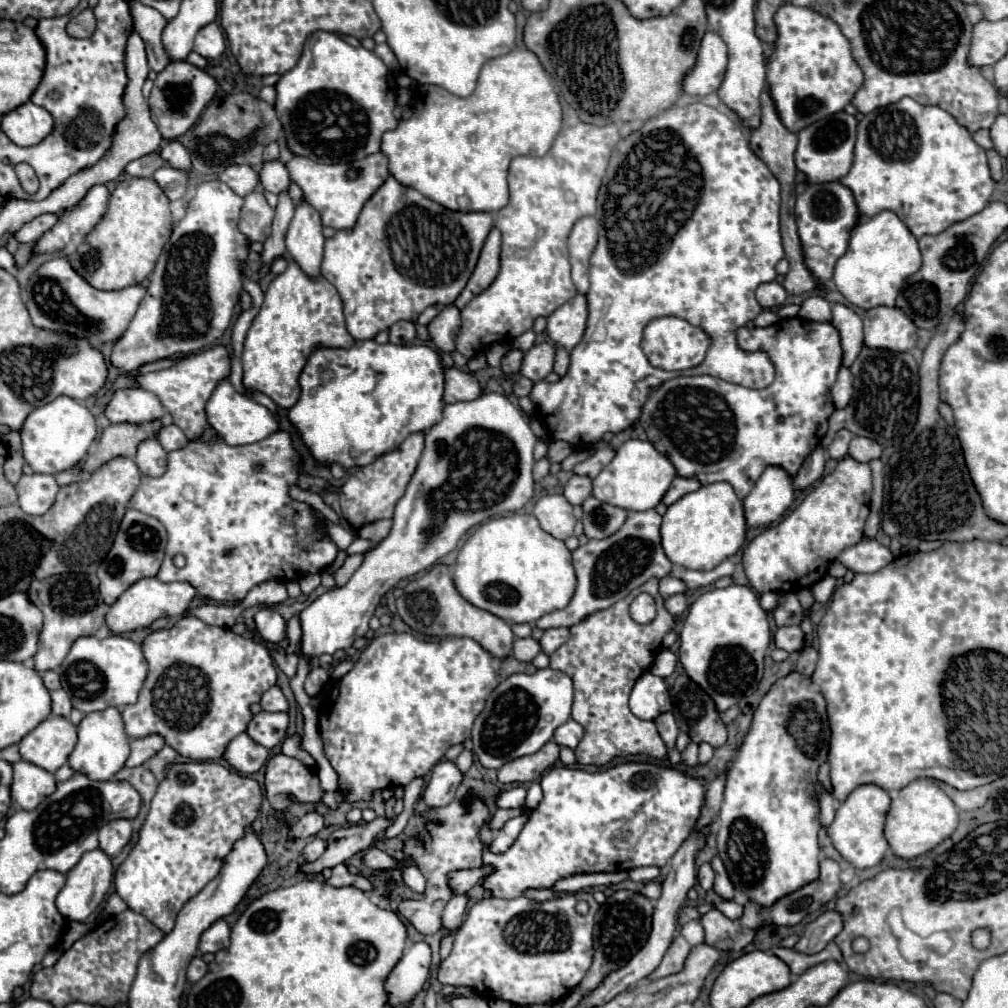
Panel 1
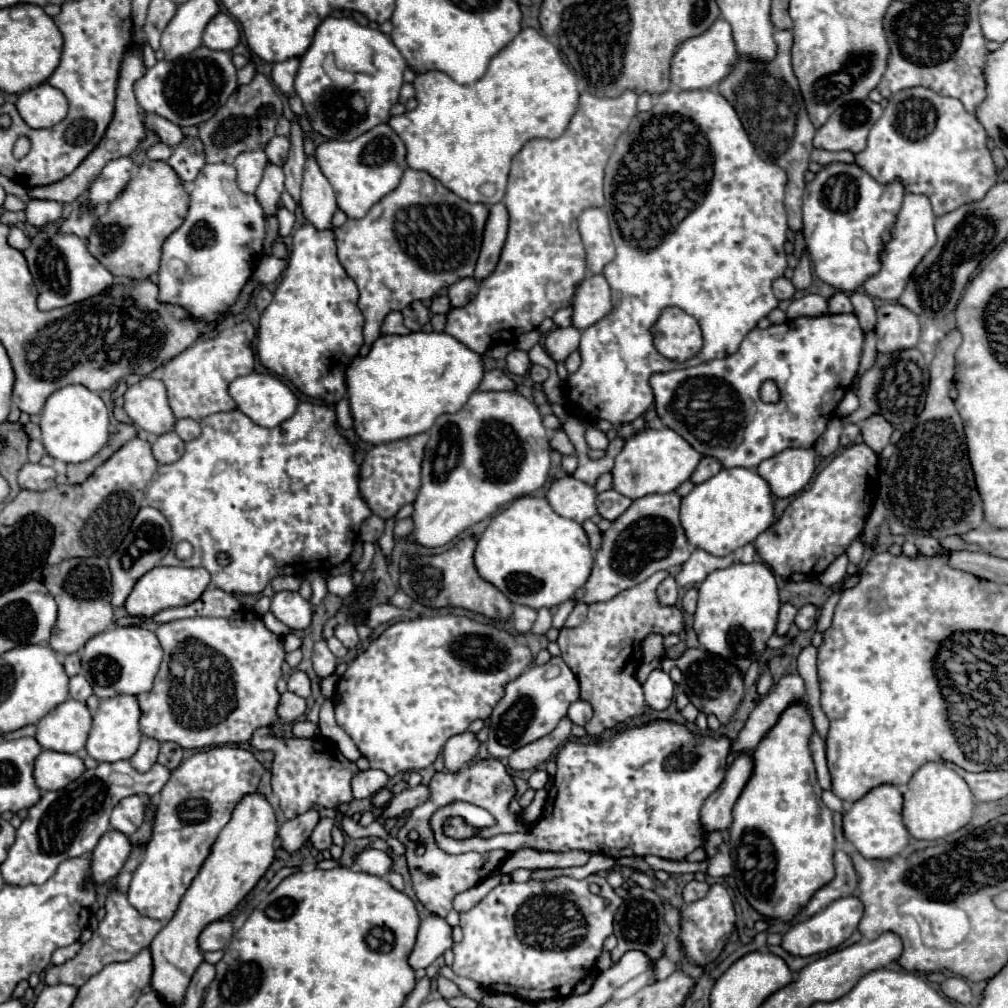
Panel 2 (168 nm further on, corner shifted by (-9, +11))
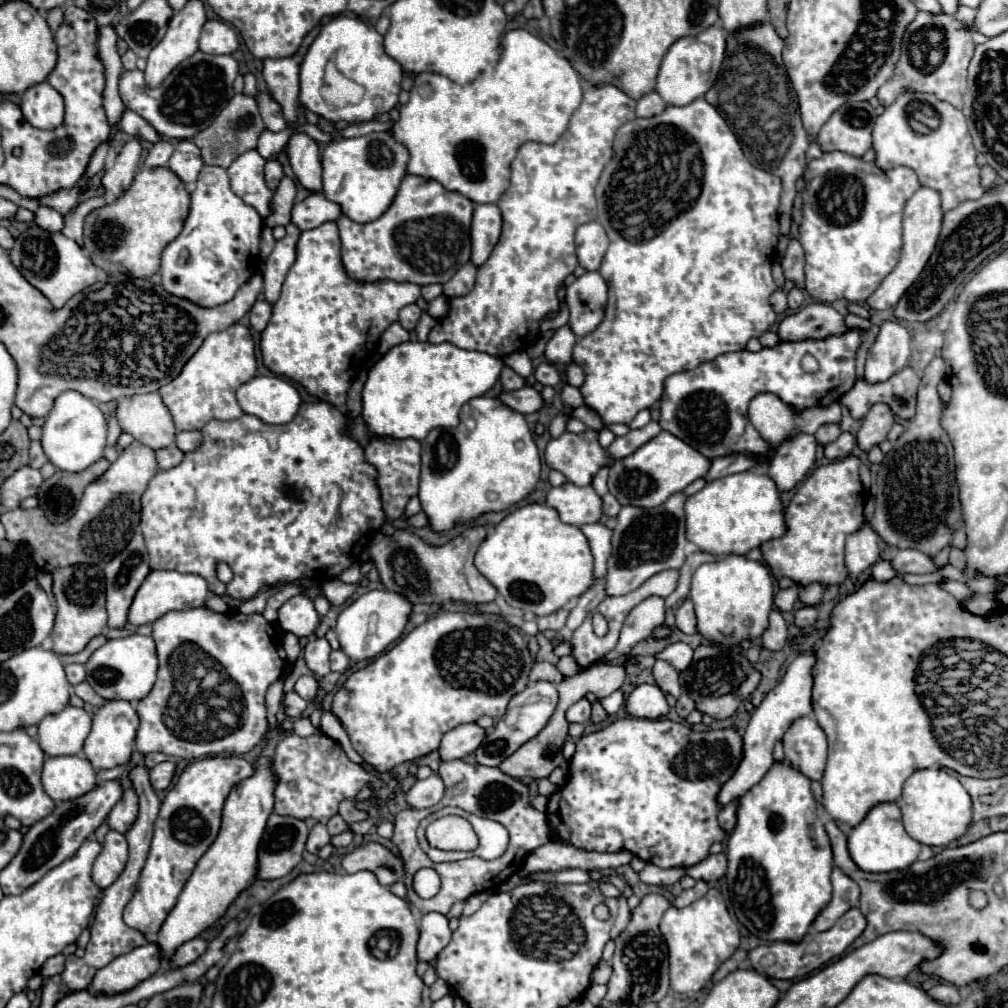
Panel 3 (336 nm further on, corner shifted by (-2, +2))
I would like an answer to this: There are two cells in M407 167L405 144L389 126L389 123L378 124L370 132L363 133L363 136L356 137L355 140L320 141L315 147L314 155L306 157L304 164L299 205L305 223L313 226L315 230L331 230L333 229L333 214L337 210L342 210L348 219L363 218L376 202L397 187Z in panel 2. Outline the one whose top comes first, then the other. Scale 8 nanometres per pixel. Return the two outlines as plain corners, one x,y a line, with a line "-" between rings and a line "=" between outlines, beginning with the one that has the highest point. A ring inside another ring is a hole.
389,123
378,124
370,132
363,133
363,136
356,137
355,140
320,141
319,145
315,147
314,158
315,161
318,161
321,172
335,191
338,210
342,210
348,219
363,218
376,202
397,187
403,176
403,171
408,167
405,144
389,126
=
314,155
306,157
299,205
306,224
320,231
333,229
333,214
338,210
335,191
321,172

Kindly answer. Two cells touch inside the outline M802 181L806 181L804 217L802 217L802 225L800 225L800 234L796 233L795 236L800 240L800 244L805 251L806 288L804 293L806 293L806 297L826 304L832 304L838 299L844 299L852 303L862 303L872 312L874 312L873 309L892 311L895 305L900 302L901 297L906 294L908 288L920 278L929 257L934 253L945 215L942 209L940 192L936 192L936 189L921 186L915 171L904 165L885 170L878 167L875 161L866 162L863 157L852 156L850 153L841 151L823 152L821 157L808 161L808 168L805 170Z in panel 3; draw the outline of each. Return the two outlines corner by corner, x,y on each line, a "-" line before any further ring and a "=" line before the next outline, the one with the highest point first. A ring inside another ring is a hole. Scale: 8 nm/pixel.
832,151
808,161
802,181
806,181
804,217
800,234
795,236
805,251
806,297
826,304
838,299
864,304
898,265
903,247
904,208
921,186
917,174
904,165
885,170
875,161
866,162
863,157
=
920,186
920,189
906,202
903,214
903,247
900,260
896,268
882,280
880,286
864,303
870,311
874,312
873,309
892,311
895,305
900,302
901,297
906,294
908,288
920,278
920,274
924,271
940,238
944,215
940,192
936,192
936,189

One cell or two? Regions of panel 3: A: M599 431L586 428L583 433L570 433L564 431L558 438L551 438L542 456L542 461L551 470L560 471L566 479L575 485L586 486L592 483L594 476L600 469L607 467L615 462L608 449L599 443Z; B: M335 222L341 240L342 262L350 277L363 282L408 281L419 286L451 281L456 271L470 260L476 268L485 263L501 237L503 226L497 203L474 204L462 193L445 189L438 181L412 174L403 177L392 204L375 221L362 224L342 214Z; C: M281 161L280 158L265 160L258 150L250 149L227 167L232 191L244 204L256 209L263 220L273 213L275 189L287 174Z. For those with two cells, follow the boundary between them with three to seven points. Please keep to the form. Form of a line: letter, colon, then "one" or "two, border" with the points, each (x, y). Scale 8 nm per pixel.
A: one
B: two, border (475, 204), (468, 230), (471, 259)
C: two, border (265, 160), (263, 167), (265, 183), (269, 188), (274, 189)

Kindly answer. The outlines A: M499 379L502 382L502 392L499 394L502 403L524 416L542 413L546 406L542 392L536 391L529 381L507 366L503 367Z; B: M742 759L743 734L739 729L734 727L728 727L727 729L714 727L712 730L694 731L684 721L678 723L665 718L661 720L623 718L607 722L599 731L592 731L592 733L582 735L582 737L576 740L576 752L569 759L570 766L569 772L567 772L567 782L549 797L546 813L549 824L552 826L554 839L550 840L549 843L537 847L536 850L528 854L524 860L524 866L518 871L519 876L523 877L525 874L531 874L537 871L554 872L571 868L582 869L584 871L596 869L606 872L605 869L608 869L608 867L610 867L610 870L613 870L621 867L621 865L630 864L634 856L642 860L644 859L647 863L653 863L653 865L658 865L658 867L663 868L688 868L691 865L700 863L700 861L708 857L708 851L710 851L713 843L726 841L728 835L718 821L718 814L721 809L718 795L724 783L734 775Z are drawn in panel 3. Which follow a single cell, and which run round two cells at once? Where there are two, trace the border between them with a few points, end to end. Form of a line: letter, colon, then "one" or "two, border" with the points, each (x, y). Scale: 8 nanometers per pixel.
A: two, border (529, 382), (515, 390), (502, 392)
B: two, border (554, 839), (566, 840), (577, 847), (588, 850), (613, 852), (625, 849), (635, 855)

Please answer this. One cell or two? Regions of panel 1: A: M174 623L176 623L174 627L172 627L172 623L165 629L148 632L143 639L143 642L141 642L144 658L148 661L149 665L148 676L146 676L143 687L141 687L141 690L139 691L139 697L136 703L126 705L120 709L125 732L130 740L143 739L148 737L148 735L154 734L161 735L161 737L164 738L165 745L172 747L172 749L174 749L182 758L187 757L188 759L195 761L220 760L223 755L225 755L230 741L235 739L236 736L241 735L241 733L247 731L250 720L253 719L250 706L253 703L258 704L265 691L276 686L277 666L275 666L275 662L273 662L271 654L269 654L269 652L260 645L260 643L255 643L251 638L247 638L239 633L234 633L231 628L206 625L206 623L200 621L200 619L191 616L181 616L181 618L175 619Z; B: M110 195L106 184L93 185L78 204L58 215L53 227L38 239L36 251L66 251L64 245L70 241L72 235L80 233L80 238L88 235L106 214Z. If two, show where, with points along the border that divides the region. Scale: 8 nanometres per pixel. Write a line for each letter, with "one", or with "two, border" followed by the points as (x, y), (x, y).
A: one
B: one

